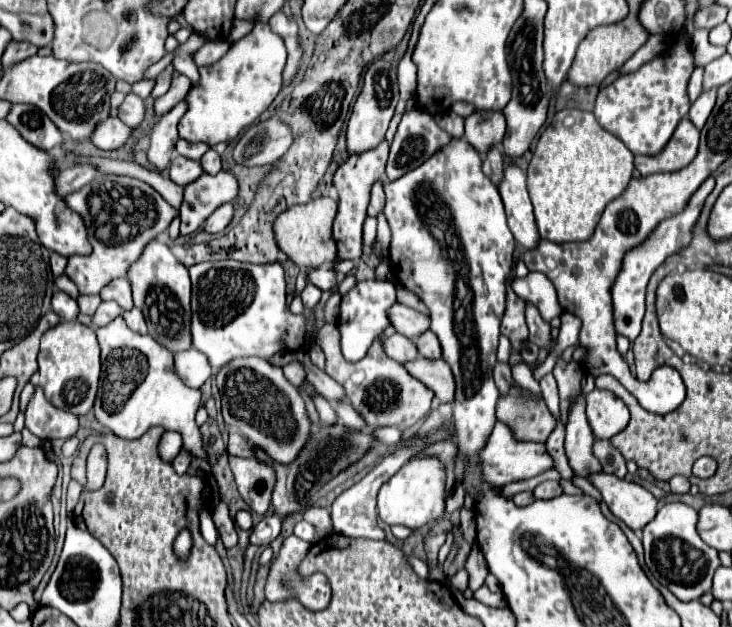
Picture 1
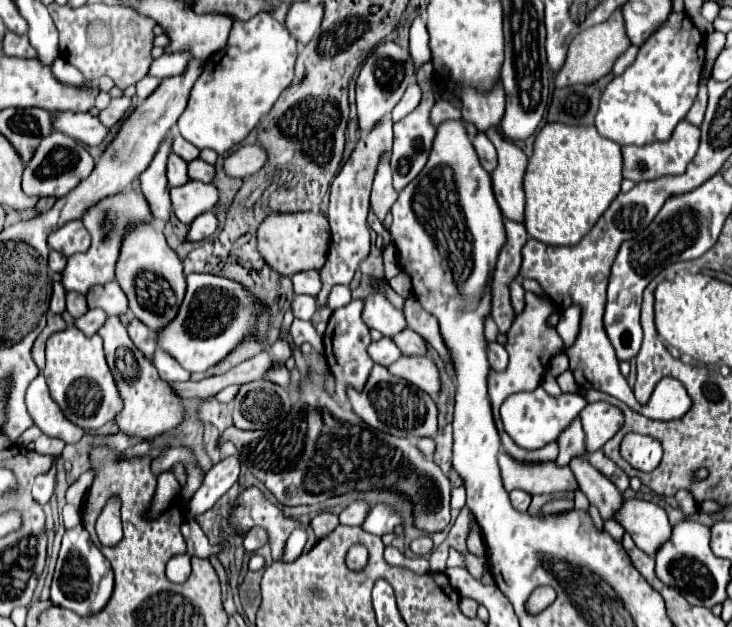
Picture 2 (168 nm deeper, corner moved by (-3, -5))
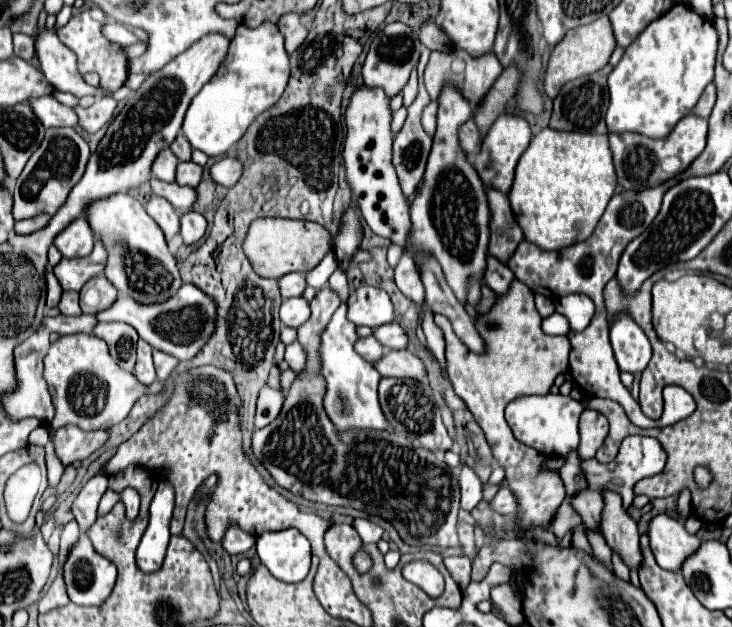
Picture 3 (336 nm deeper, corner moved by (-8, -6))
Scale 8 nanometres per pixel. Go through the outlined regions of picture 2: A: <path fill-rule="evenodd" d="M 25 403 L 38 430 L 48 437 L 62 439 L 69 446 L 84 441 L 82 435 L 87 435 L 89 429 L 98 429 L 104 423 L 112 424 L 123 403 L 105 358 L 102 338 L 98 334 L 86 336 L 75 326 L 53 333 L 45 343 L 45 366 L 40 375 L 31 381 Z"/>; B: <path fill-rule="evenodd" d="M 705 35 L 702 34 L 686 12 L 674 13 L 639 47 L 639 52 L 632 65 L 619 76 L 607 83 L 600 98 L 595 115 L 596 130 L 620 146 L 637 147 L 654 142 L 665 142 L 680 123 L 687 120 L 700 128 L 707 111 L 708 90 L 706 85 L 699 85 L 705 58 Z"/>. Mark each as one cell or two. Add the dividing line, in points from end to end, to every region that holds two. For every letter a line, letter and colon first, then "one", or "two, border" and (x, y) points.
A: two, border (40, 374), (47, 384), (48, 392), (57, 407), (69, 420), (86, 432)
B: two, border (700, 85), (684, 117), (685, 119)

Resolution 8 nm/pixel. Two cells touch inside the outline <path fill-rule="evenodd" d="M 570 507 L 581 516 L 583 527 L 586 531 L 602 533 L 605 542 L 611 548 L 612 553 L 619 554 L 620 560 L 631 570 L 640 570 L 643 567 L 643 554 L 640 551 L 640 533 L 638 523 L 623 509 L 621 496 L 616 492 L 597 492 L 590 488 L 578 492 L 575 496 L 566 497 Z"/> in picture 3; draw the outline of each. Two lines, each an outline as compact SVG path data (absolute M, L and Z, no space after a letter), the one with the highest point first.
M587 488L575 496L566 497L566 500L567 503L570 503L570 507L580 514L582 525L586 531L602 533L602 511L604 508L602 493Z
M602 492L602 535L612 553L619 554L620 560L631 570L643 567L643 554L640 551L638 523L623 509L621 496L616 492Z

